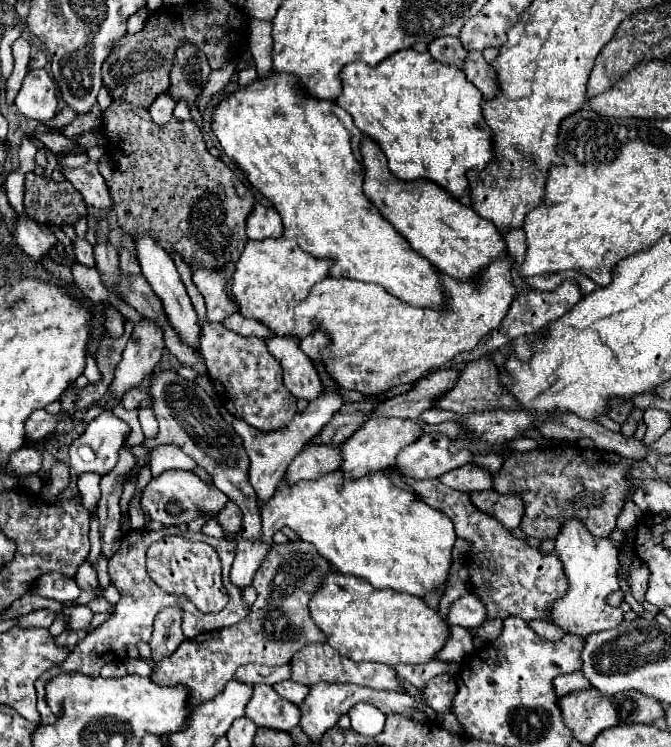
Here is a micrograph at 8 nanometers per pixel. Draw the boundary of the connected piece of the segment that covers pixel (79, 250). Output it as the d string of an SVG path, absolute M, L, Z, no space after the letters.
M75 238L75 240L73 240L73 252L75 252L77 262L81 262L81 264L85 264L85 266L95 266L93 246L91 246L87 240Z

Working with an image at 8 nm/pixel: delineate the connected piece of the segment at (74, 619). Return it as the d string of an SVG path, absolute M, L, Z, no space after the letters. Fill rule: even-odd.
M65 606L63 616L67 618L65 630L89 630L93 612L89 606Z

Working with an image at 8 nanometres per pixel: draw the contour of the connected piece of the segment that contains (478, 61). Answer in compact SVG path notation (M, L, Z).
M469 52L467 54L467 64L463 66L463 74L467 76L469 82L473 82L485 98L495 96L495 88L497 88L497 80L493 78L495 74L491 72L491 68L487 66L485 58L481 52Z

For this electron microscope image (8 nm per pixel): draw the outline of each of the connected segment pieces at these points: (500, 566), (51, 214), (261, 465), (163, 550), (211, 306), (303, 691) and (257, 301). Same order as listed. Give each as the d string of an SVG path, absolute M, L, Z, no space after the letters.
M389 468L389 472L397 474L425 504L447 514L455 524L457 538L463 538L471 544L471 550L467 554L469 580L473 586L473 594L481 598L481 602L485 604L487 610L485 620L495 620L495 618L505 620L509 616L519 616L525 622L529 620L547 622L551 606L567 592L567 576L563 574L563 566L555 550L543 554L539 548L531 548L525 540L515 538L501 522L497 522L497 518L483 514L471 502L469 494L443 486L439 478L417 480L405 476L397 468Z
M33 172L25 174L23 202L27 202L27 214L43 224L75 224L79 216L87 214L85 202L71 182L47 180Z
M323 388L323 394L319 394L319 398L315 398L315 402L309 402L309 406L301 414L297 414L293 418L293 422L287 424L283 430L259 432L241 420L233 422L233 428L241 436L245 452L247 452L249 462L251 462L249 464L249 482L257 492L259 506L275 494L275 486L279 484L279 478L283 478L287 466L293 462L293 458L299 454L299 450L303 450L303 446L321 432L321 428L333 418L335 412L339 412L339 408L343 404L345 404L345 400L337 388Z
M167 536L147 550L149 576L169 594L185 594L199 610L219 612L227 606L229 594L221 580L221 560L205 542L187 542L185 536Z
M193 270L193 284L199 288L207 306L207 322L223 322L237 312L227 294L229 280L221 270Z
M283 680L283 682L275 684L273 688L277 690L277 694L279 694L279 696L283 696L283 698L291 700L293 704L301 704L301 702L305 700L307 692L309 692L309 688L307 688L307 686L299 684L299 682L293 682L293 680Z
M267 238L267 240L249 240L233 274L231 292L233 300L239 306L239 312L245 318L255 318L269 326L277 336L299 336L305 338L313 334L319 326L309 320L295 320L293 308L301 304L311 286L327 278L331 260L319 260L305 250L299 250L299 244L291 238Z

